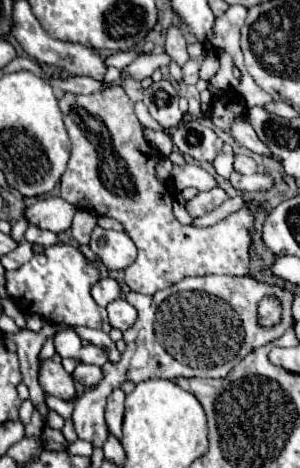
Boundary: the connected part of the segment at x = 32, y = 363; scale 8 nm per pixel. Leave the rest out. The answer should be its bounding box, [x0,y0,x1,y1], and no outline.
[17,323,59,423]

